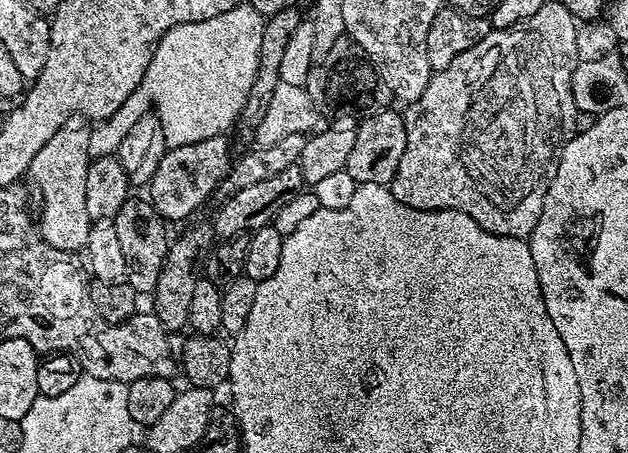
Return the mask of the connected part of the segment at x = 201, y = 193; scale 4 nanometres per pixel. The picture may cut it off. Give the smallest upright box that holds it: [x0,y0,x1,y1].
[149,134,233,224]

